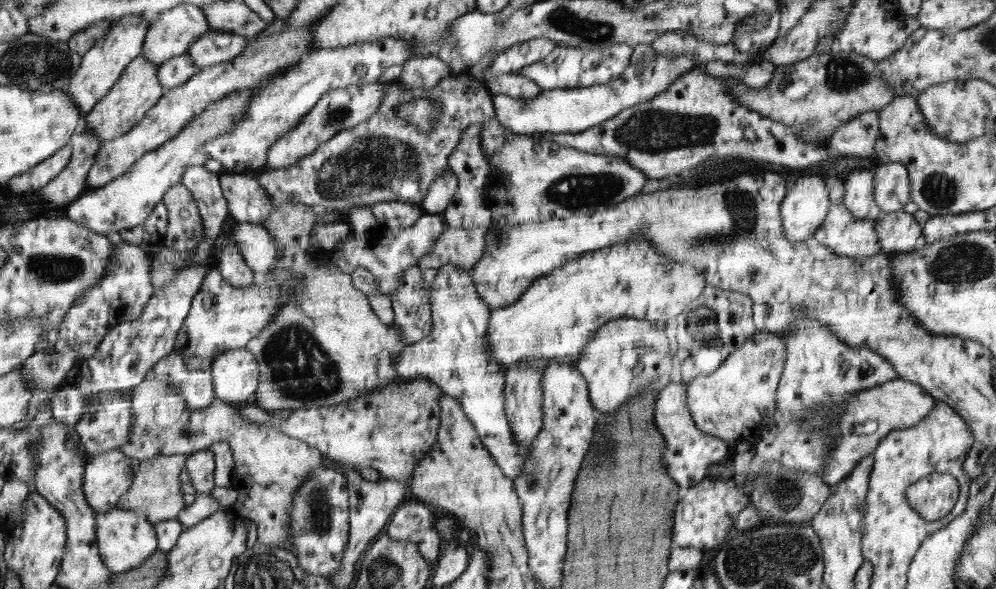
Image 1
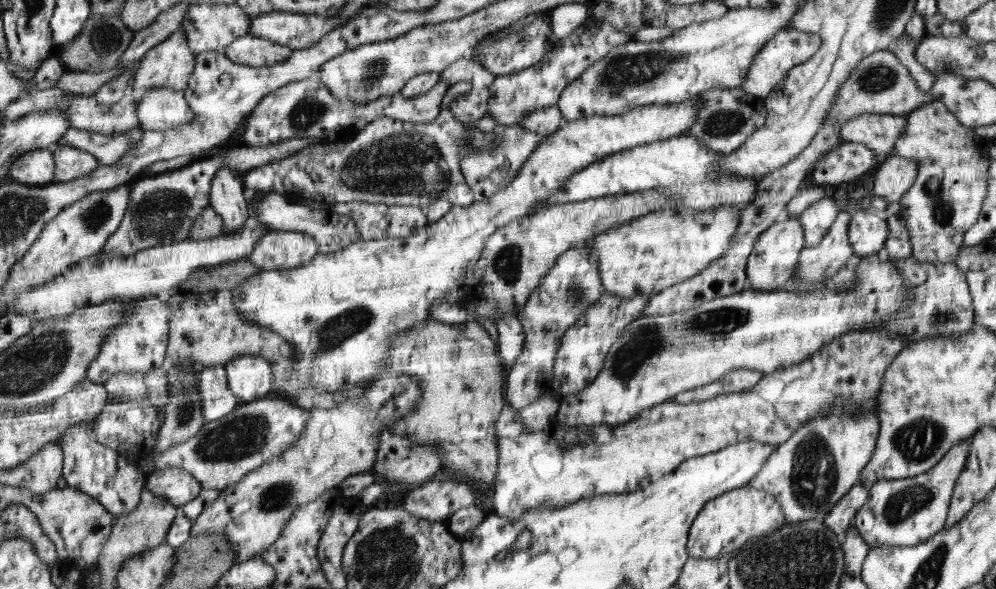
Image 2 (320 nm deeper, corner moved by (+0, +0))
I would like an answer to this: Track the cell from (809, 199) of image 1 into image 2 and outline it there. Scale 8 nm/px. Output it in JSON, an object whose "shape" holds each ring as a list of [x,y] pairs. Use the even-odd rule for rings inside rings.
{"shape":[[[783,217],[761,232],[747,260],[747,289],[771,293],[783,286],[784,282],[793,276],[800,251],[805,247],[804,239],[799,218]]]}

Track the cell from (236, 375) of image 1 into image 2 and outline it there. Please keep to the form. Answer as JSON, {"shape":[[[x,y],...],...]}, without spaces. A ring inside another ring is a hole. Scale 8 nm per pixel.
{"shape":[[[256,355],[237,357],[225,365],[231,391],[241,403],[262,399],[272,390],[272,370],[266,359]]]}

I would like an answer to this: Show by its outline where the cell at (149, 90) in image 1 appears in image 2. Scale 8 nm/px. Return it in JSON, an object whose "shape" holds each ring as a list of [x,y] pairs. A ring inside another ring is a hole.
{"shape":[[[182,27],[170,34],[164,42],[152,47],[141,58],[130,86],[129,93],[135,98],[136,104],[152,89],[170,89],[181,92],[186,89],[191,74],[195,70],[196,57],[195,51],[191,49],[188,42],[186,31],[182,30]]]}

